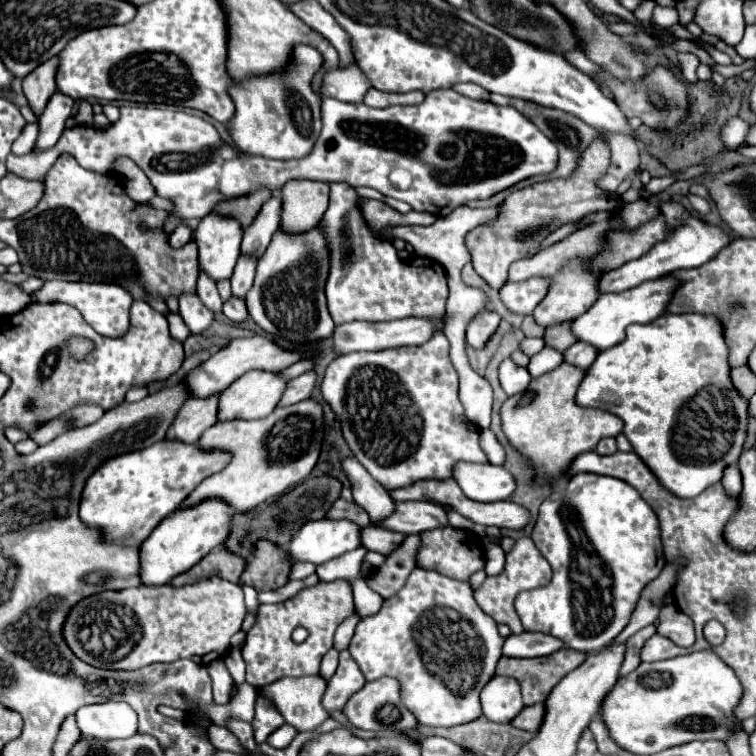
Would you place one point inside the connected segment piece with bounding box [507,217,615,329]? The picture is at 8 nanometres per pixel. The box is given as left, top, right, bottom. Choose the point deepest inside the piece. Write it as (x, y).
(574, 288)

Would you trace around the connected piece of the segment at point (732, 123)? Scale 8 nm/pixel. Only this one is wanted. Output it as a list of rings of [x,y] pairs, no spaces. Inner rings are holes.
[[[733,117],[727,121],[727,125],[723,127],[721,131],[721,137],[723,137],[723,143],[727,149],[735,149],[737,145],[741,145],[747,137],[747,125],[743,119],[739,117]]]

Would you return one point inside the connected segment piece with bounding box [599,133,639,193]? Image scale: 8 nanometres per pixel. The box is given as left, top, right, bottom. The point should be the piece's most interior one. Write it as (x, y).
(624, 153)

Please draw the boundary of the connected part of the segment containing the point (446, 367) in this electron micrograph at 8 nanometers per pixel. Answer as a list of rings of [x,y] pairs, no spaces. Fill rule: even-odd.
[[[435,333],[435,337],[431,337],[431,341],[419,345],[419,347],[399,347],[399,349],[387,349],[387,351],[377,351],[377,353],[351,353],[351,355],[337,357],[335,361],[329,363],[329,367],[325,371],[325,377],[321,383],[321,393],[323,393],[323,399],[327,401],[327,405],[331,407],[331,411],[335,413],[337,421],[341,423],[345,443],[349,445],[353,455],[359,459],[359,463],[385,489],[399,489],[399,487],[411,485],[419,479],[447,479],[447,477],[451,477],[451,467],[461,459],[473,461],[473,463],[487,461],[487,455],[483,455],[483,449],[479,449],[479,427],[467,419],[465,409],[459,401],[459,379],[457,379],[457,371],[451,365],[451,359],[449,359],[449,339],[443,333]]]

